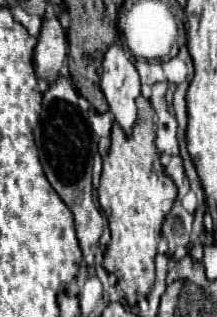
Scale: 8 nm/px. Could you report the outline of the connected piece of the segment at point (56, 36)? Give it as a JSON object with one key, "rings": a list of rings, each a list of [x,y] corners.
{"rings":[[[56,17],[44,19],[42,31],[38,37],[38,45],[34,49],[34,69],[40,79],[44,79],[48,85],[58,79],[58,71],[62,67],[62,61],[68,53],[68,41],[66,33]]]}

